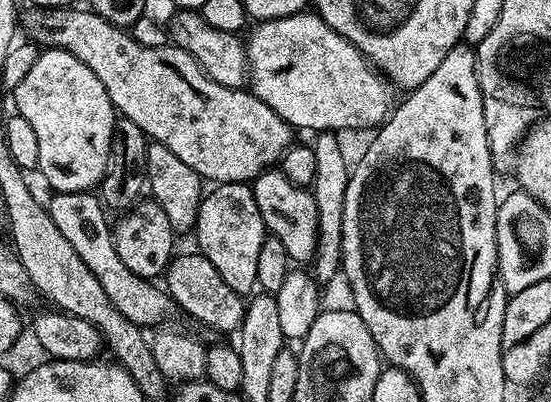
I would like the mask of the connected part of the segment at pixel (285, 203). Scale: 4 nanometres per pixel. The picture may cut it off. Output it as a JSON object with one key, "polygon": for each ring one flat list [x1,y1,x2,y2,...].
{"polygon":[[265,170,252,183,252,194,262,215,265,228,286,247,289,258,296,263,311,262,316,255,316,237,319,231,315,199,308,189,300,189,279,170]]}

